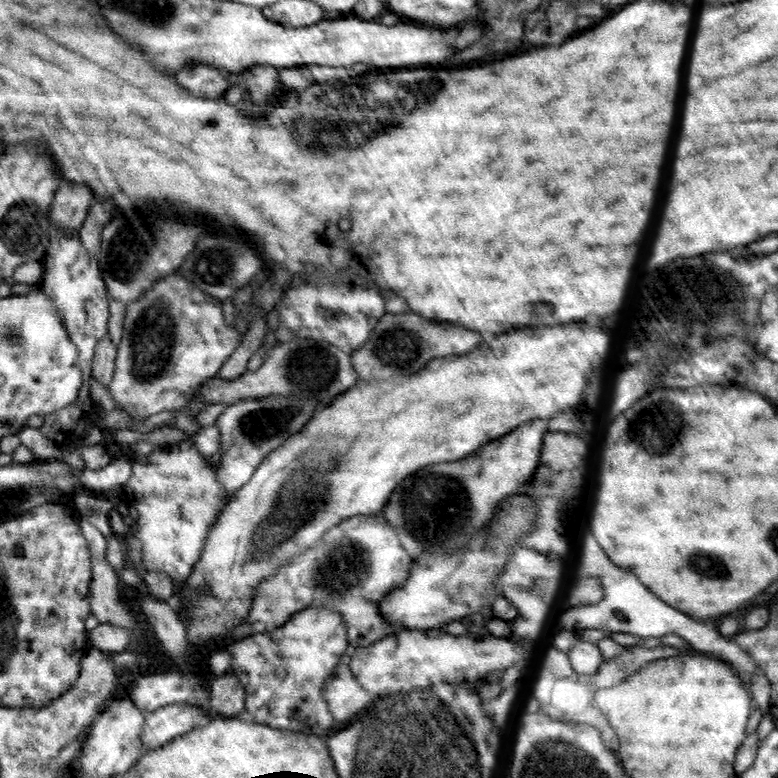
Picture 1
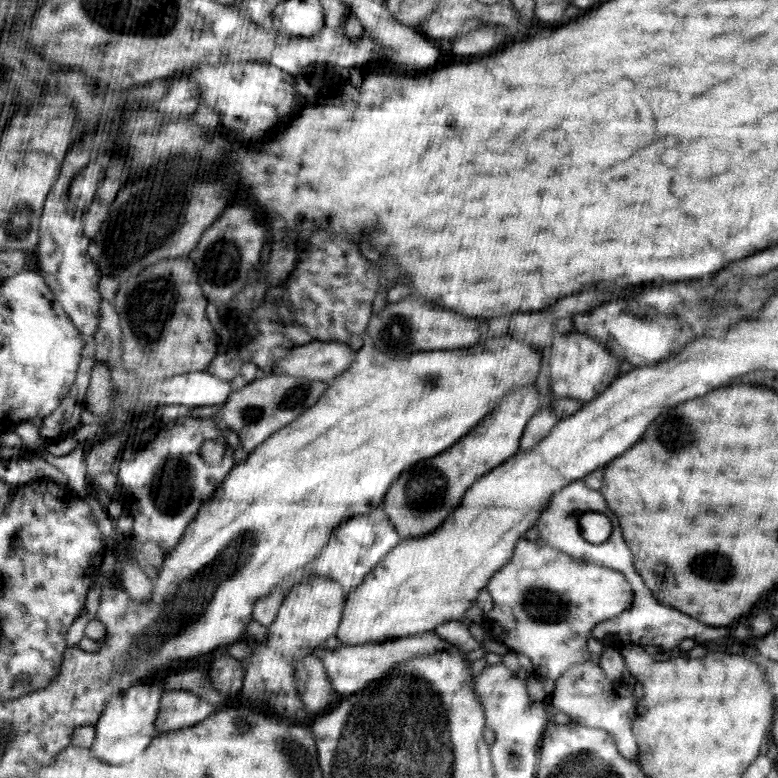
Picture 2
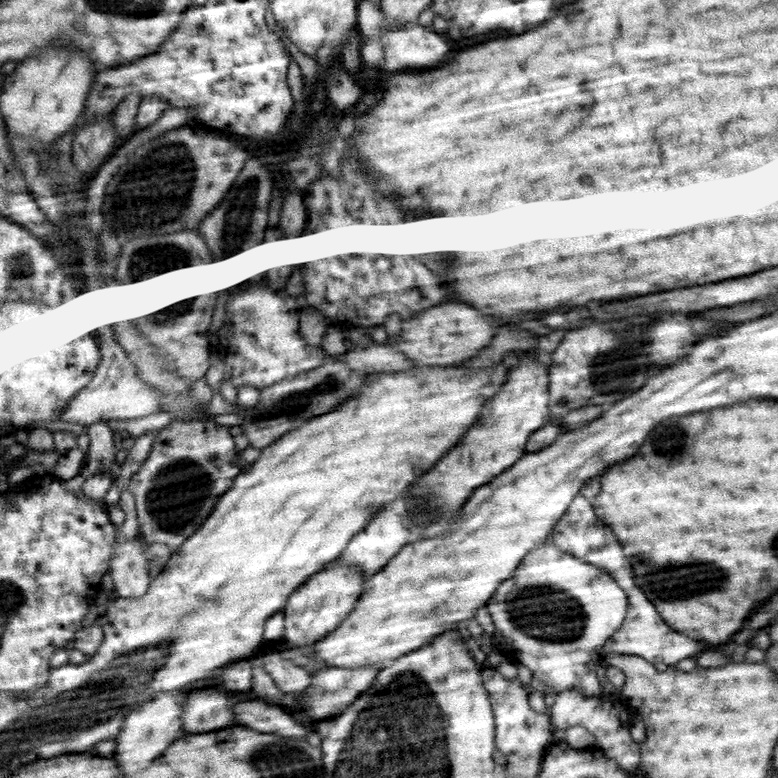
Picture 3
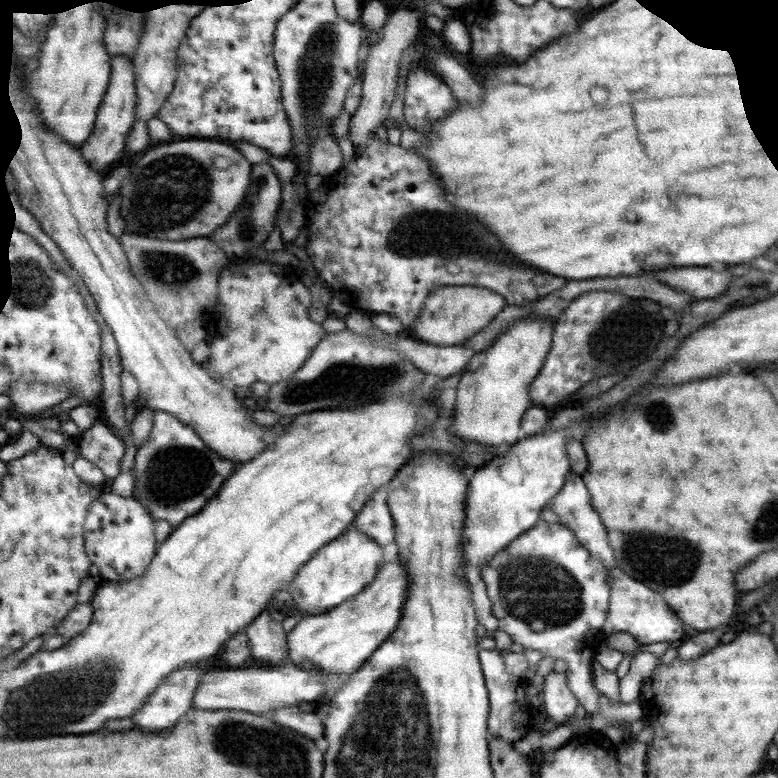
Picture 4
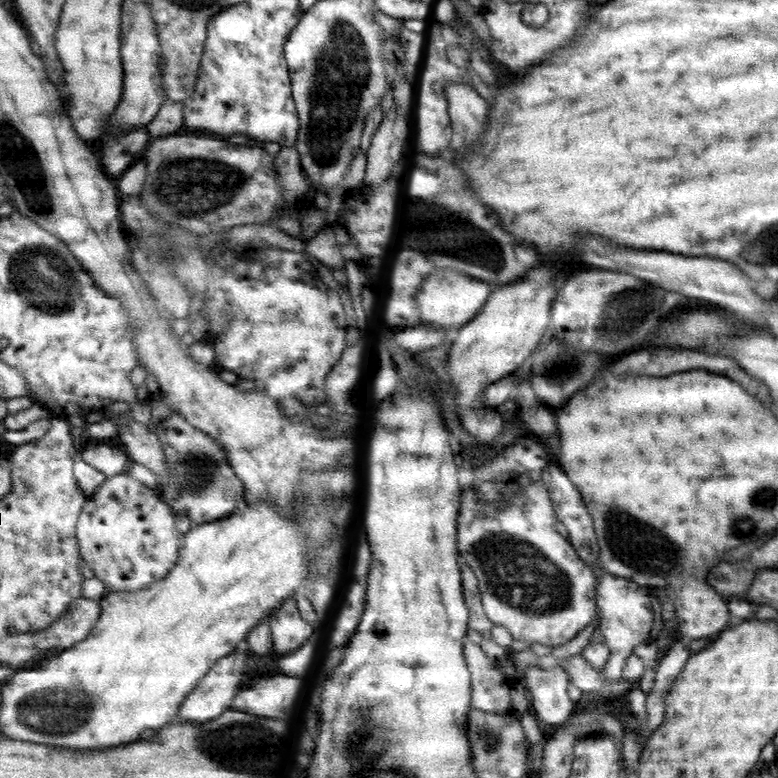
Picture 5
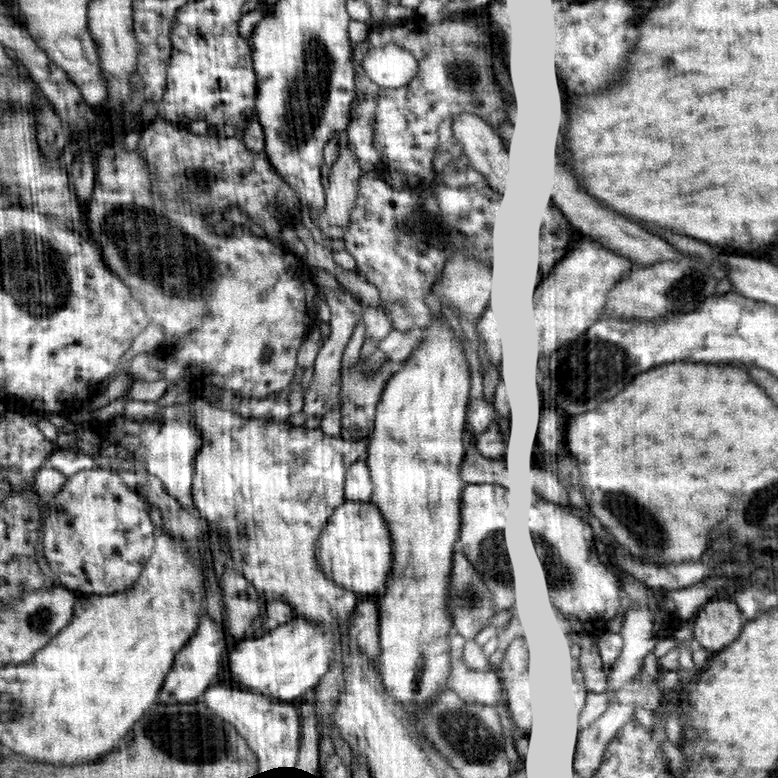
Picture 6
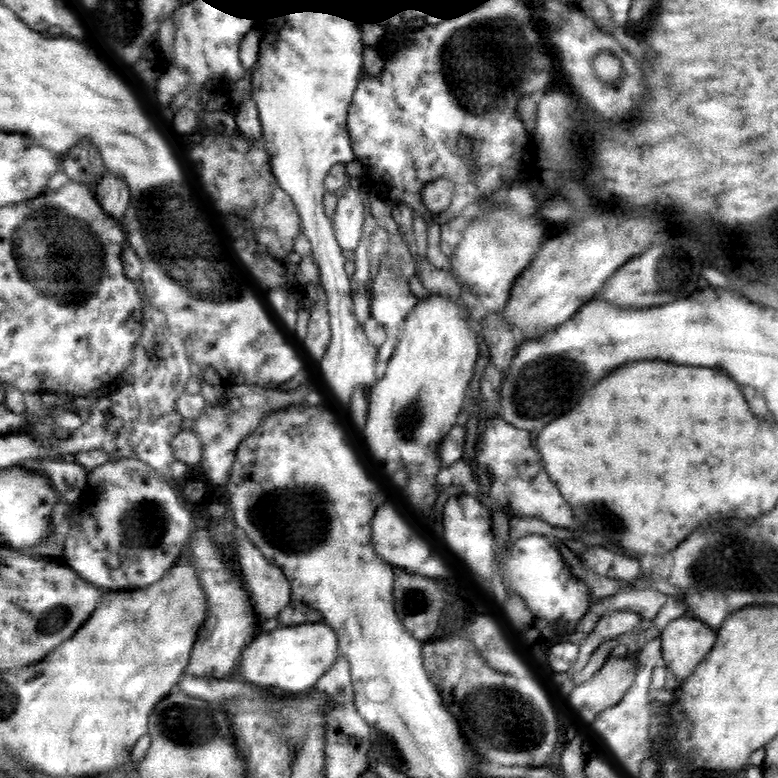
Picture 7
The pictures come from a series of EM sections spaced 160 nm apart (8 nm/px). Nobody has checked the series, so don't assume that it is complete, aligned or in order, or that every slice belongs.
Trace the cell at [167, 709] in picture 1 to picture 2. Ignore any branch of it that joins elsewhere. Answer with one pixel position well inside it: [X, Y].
[182, 709]

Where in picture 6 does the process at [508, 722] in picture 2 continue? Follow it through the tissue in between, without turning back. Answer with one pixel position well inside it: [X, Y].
[483, 688]

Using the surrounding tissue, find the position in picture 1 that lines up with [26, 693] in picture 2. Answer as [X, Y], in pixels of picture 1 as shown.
[31, 694]

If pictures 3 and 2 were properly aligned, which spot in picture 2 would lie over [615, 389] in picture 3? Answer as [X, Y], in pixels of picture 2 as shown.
[611, 371]

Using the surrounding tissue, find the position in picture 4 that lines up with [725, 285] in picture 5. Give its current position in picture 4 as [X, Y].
[737, 288]

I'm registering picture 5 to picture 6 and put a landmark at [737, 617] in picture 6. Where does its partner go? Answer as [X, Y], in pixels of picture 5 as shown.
[718, 616]

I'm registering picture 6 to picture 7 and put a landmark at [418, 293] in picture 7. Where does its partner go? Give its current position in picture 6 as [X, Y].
[422, 279]

